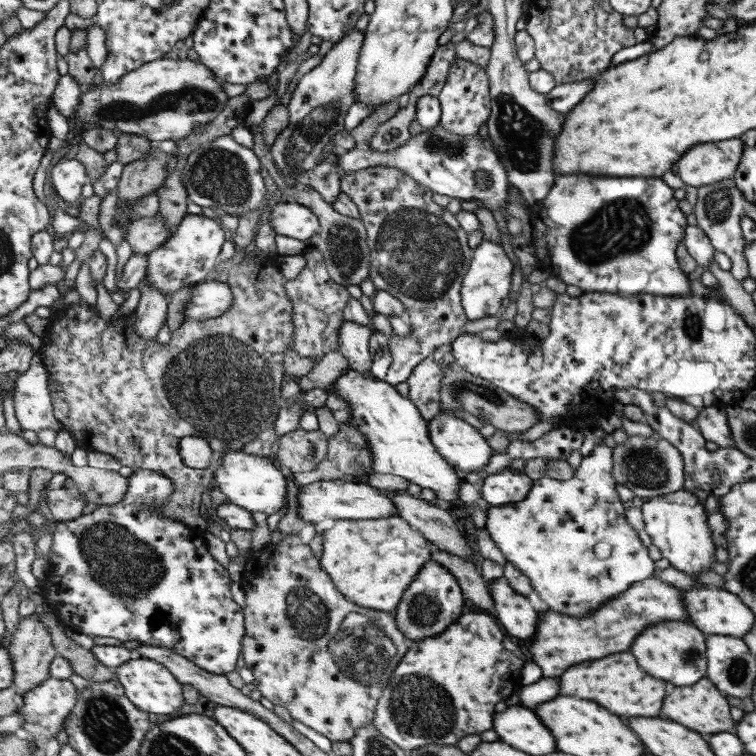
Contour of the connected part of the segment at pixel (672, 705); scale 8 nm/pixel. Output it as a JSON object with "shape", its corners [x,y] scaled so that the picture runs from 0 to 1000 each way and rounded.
{"shape":[[[933,894],[919,905],[890,910],[888,918],[877,923],[874,944],[906,963],[925,970],[927,974],[942,972],[950,968],[970,968],[971,955],[967,952],[966,935],[959,919],[946,910],[946,906]]]}

